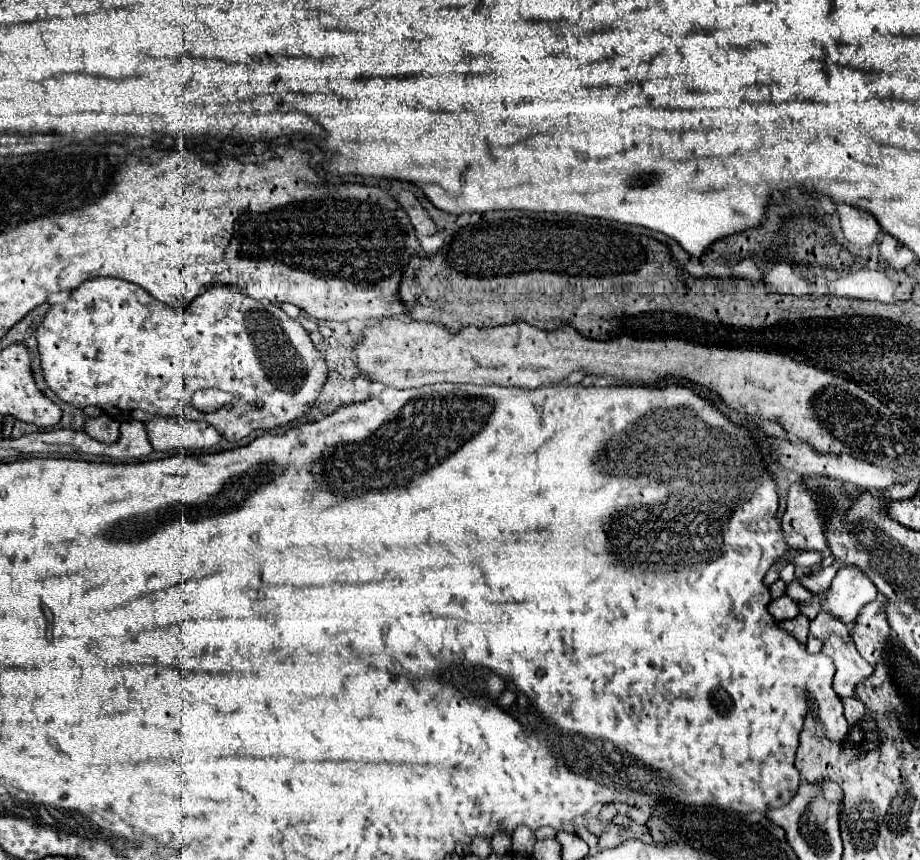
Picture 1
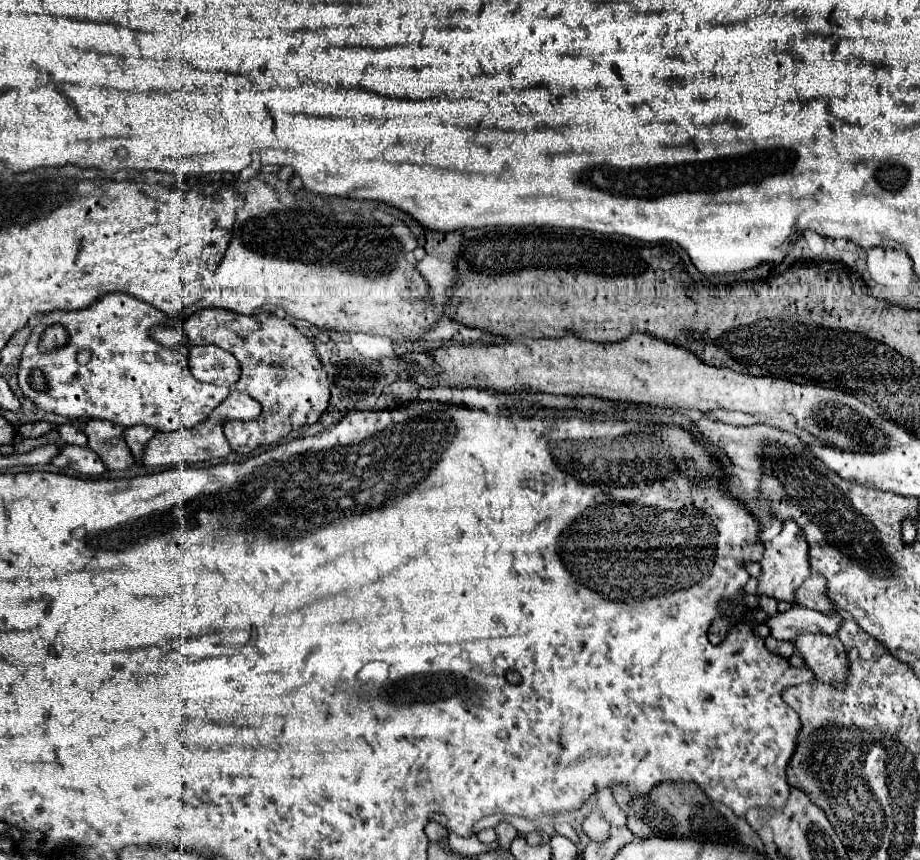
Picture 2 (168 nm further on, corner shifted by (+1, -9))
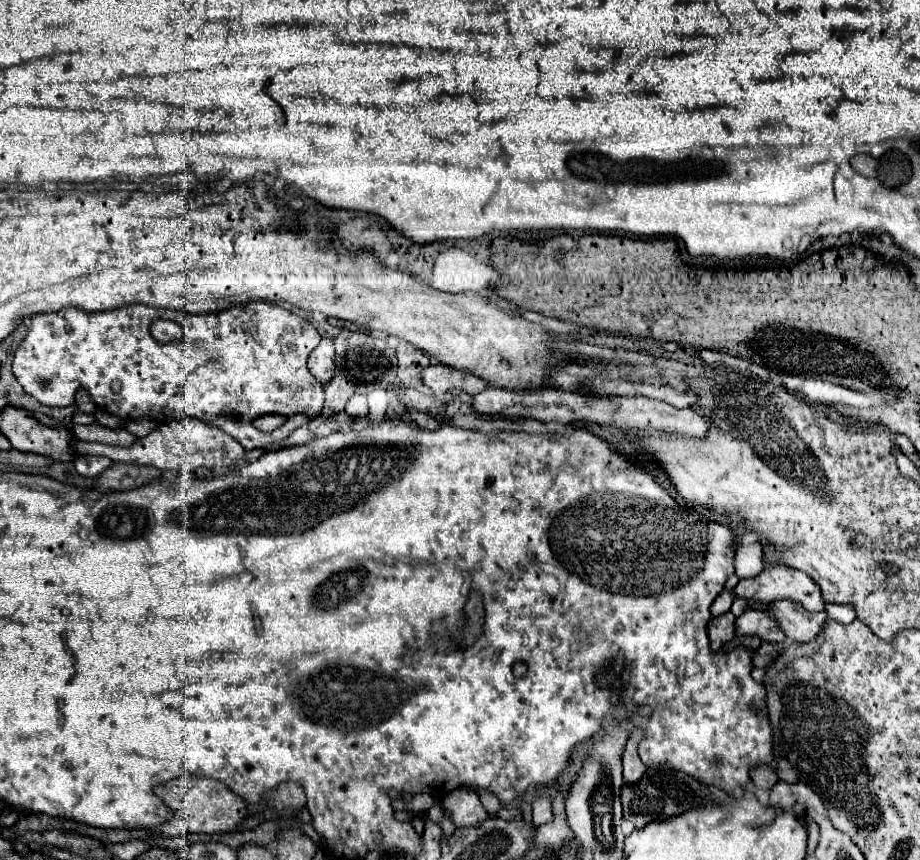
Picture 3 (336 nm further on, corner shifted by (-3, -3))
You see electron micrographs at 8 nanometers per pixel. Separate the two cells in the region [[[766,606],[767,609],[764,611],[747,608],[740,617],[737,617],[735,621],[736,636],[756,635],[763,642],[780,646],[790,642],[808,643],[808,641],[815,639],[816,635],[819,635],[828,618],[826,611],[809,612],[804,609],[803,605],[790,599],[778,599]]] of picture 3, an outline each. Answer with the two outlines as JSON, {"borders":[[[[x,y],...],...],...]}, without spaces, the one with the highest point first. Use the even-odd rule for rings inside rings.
{"borders":[[[[778,599],[766,606],[766,611],[771,614],[786,635],[787,643],[808,643],[815,639],[823,630],[828,618],[826,611],[809,612],[803,605],[790,599]]],[[[749,609],[744,611],[735,621],[736,636],[754,636],[763,642],[774,643],[780,646],[787,643],[786,635],[783,634],[779,624],[775,622],[768,611]]]]}

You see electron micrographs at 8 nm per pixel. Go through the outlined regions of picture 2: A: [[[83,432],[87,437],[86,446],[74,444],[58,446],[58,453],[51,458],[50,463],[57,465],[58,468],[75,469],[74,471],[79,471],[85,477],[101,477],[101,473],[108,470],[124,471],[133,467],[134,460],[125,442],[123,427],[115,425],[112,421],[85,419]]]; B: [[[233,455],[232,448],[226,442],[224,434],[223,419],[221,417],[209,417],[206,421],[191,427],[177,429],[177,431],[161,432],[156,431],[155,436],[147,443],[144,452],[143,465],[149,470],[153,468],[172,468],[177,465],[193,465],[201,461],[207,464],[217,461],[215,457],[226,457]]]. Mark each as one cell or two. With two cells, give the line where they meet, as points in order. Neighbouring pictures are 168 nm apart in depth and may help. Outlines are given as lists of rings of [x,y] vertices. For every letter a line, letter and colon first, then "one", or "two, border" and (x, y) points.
A: two, border (86, 446), (100, 458), (108, 469)
B: one

